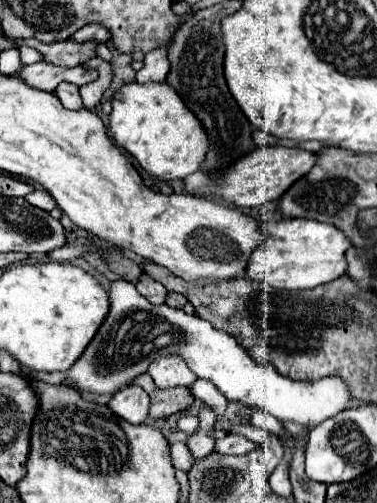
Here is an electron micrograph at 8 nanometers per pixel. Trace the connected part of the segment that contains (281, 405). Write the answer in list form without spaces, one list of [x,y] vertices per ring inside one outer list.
[[[123,279],[111,283],[109,299],[111,311],[101,325],[101,331],[97,331],[93,343],[85,349],[85,355],[81,355],[81,359],[69,371],[39,373],[31,371],[29,367],[21,367],[21,371],[43,383],[63,385],[65,379],[69,379],[79,389],[91,393],[115,393],[117,389],[129,385],[133,377],[145,373],[153,359],[177,353],[199,379],[211,381],[229,401],[261,409],[281,423],[297,423],[307,429],[335,417],[337,413],[345,411],[351,401],[355,401],[349,385],[343,379],[325,377],[309,383],[283,377],[271,363],[257,365],[235,341],[235,337],[215,329],[197,315],[187,315],[181,309],[171,309],[169,305],[157,307],[149,303],[131,283],[125,283]]]

